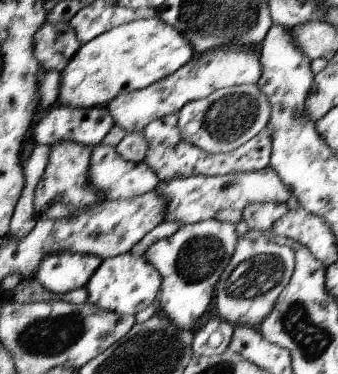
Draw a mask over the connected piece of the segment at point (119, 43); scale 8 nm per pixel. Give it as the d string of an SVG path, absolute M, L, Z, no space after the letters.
M156 16L122 24L81 44L61 71L58 103L90 109L108 105L117 95L139 90L174 73L194 57L189 41Z

